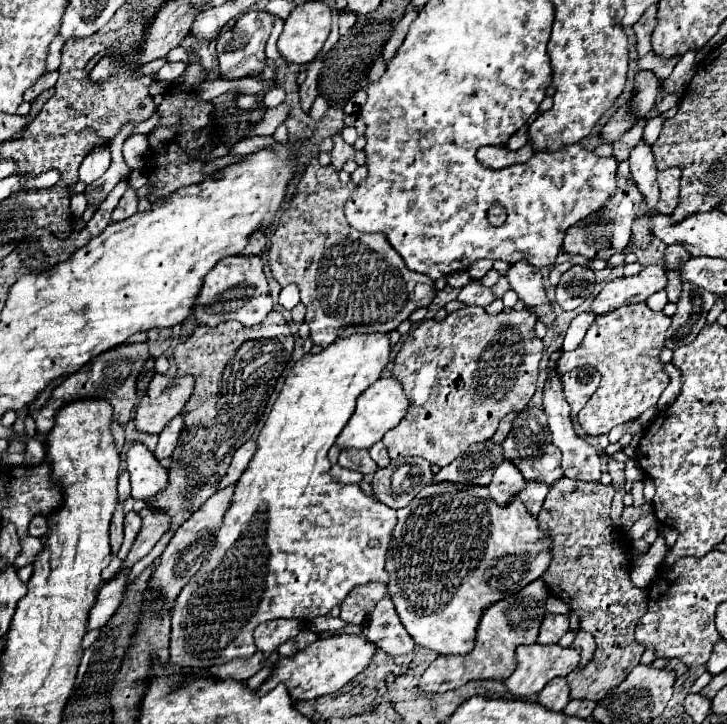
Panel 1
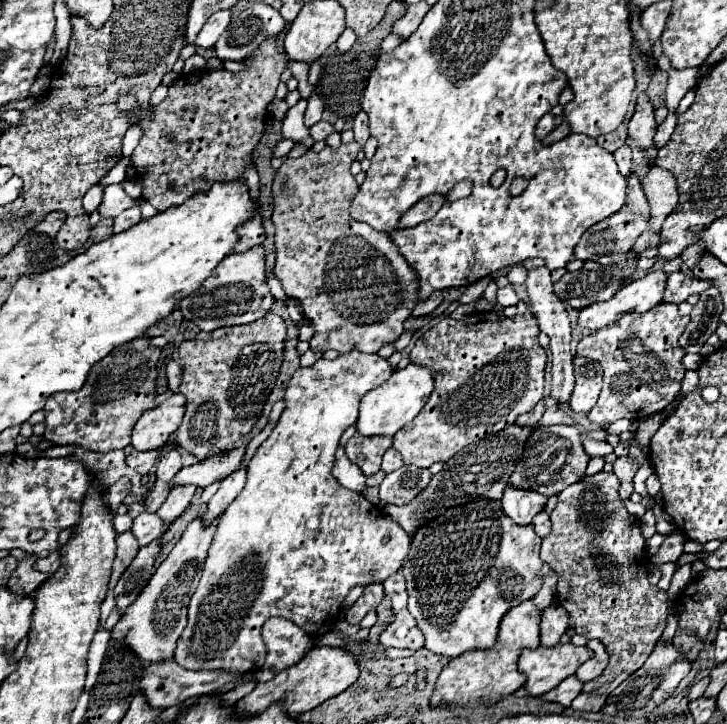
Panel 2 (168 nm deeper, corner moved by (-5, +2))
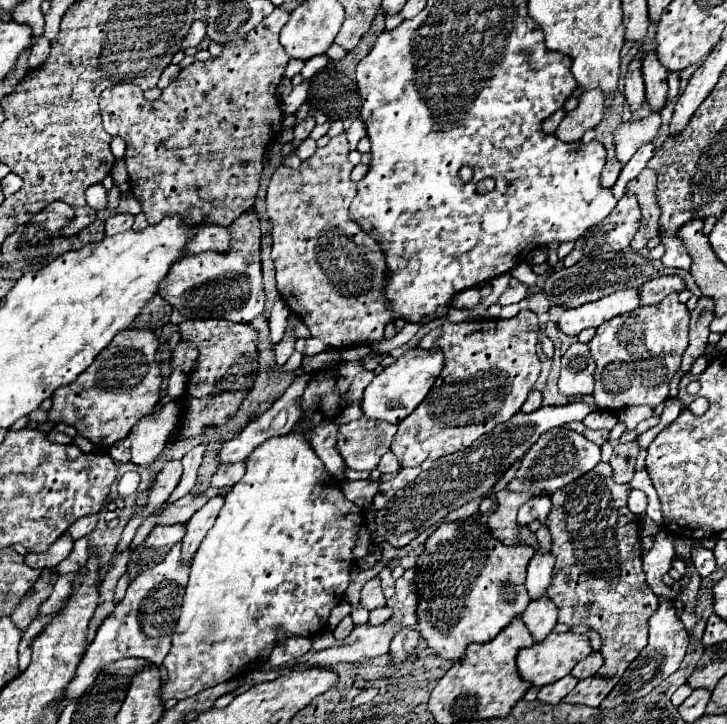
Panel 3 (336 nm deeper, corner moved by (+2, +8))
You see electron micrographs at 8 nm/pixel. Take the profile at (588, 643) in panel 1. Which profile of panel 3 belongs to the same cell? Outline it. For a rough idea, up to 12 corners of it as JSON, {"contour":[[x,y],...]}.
{"contour":[[592,652],[572,668],[572,676],[594,676],[604,658],[600,652]]}

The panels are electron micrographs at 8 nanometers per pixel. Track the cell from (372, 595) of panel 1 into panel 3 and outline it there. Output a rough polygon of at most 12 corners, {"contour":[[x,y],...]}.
{"contour":[[342,618],[342,622],[334,628],[334,636],[346,638],[352,628],[354,622],[350,618]]}

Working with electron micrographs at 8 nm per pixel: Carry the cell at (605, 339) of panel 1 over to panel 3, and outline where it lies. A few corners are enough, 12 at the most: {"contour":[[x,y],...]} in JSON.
{"contour":[[673,292],[596,328],[594,404],[668,398],[688,346]]}

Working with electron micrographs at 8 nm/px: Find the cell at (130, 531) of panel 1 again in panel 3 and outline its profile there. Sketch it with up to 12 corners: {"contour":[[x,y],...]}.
{"contour":[[216,488],[180,498],[156,516],[156,526],[188,522]]}

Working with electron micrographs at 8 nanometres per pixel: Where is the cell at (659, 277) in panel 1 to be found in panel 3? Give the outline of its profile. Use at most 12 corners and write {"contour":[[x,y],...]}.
{"contour":[[638,288],[616,290],[566,310],[558,328],[570,336],[632,312]]}

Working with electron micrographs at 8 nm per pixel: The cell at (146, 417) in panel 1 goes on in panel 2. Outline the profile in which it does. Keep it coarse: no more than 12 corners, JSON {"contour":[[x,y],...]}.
{"contour":[[173,394],[133,428],[133,448],[161,448],[179,428],[185,396]]}

